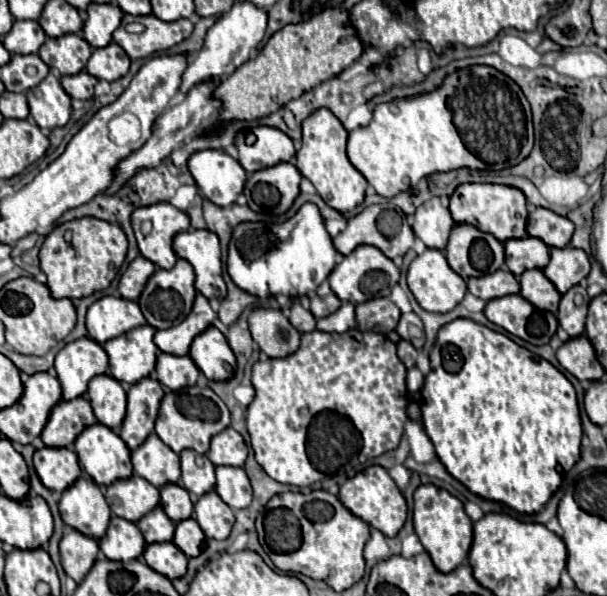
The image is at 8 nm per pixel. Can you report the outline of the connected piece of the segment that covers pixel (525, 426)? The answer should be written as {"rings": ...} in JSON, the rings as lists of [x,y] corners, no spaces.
{"rings":[[[455,319],[453,323],[445,325],[439,335],[437,335],[437,343],[431,351],[431,371],[425,377],[425,387],[421,391],[421,411],[423,411],[423,425],[425,431],[429,435],[429,439],[435,445],[435,453],[439,457],[439,461],[445,465],[445,469],[459,481],[463,483],[471,493],[487,499],[487,501],[495,501],[495,503],[503,503],[507,507],[511,507],[517,513],[523,515],[533,515],[539,513],[547,501],[553,497],[553,493],[559,489],[563,475],[569,473],[573,469],[573,465],[579,461],[581,457],[581,437],[583,437],[583,429],[581,429],[581,417],[579,417],[579,405],[577,405],[577,395],[573,385],[567,381],[567,377],[557,371],[549,361],[533,355],[531,351],[527,351],[525,347],[519,347],[515,341],[511,341],[507,335],[503,333],[495,333],[479,323],[473,323],[469,319]]]}

